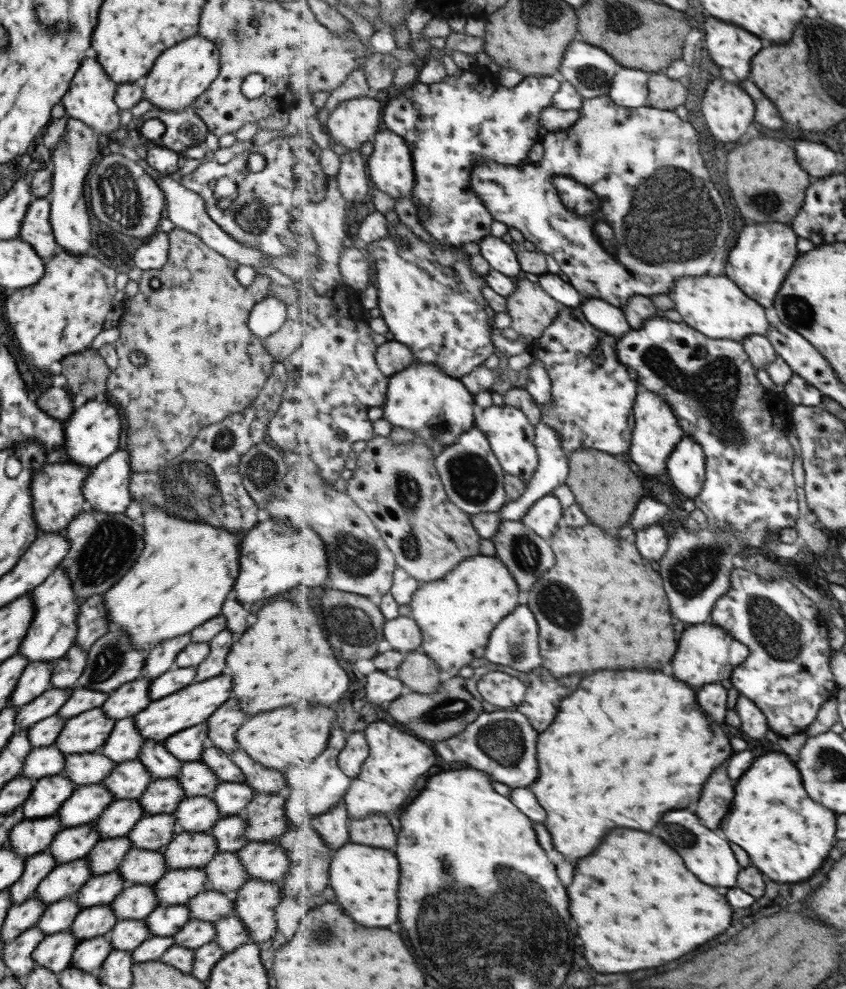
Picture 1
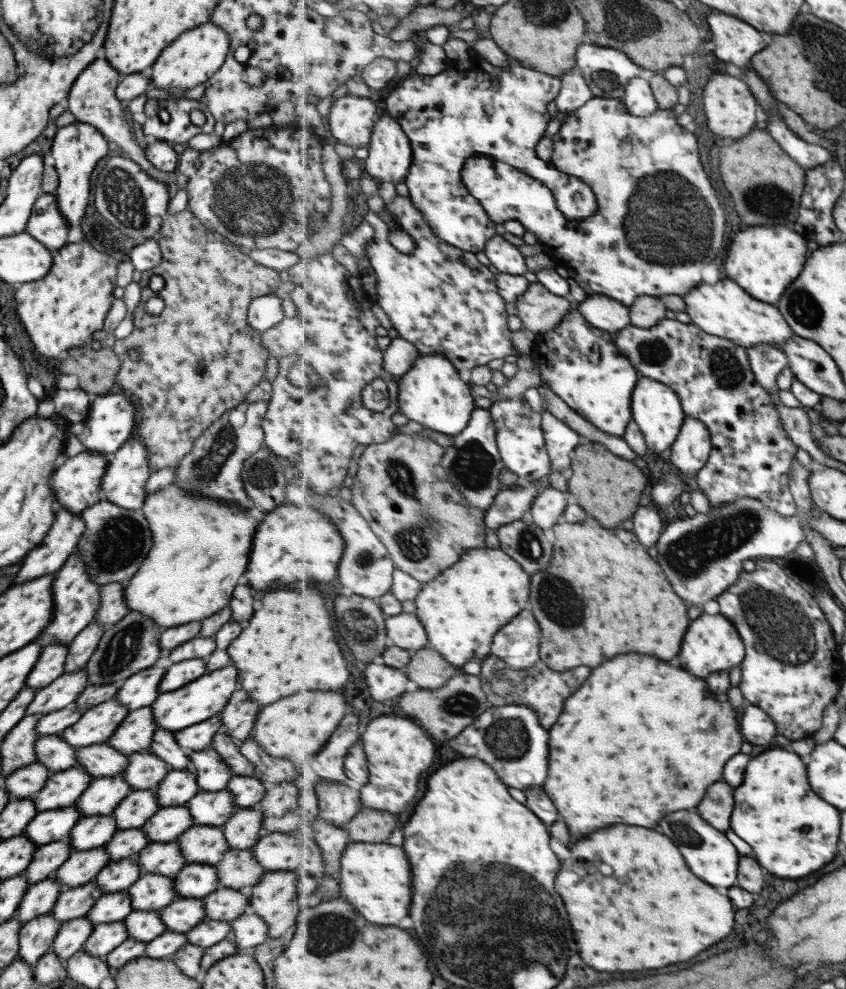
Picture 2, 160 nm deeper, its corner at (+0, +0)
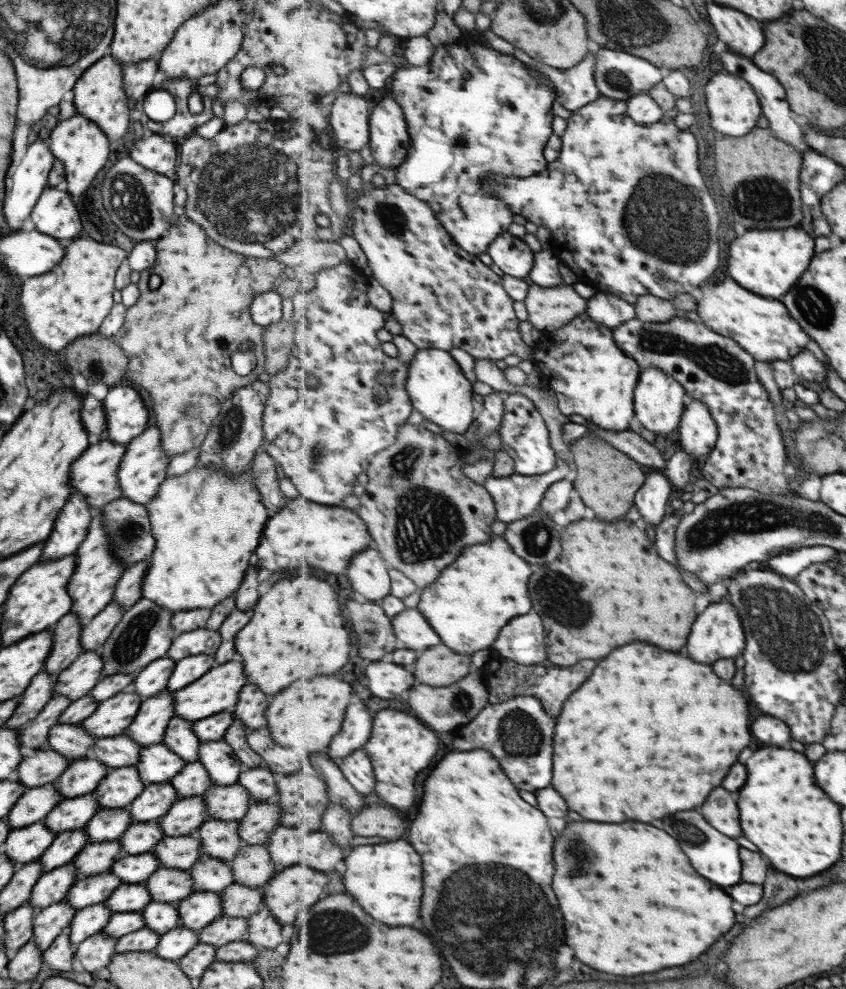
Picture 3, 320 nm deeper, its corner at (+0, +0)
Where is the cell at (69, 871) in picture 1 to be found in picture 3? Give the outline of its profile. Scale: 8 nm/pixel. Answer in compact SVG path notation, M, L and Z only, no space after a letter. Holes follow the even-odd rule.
M119 841L87 843L73 858L76 878L105 873L116 860L123 858L124 855Z

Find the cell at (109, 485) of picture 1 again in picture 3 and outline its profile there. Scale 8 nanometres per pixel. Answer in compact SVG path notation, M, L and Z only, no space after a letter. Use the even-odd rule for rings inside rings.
M149 424L145 431L126 444L121 462L117 469L117 480L122 496L131 502L146 505L158 491L165 476L165 467L170 458L161 448L160 433L156 426Z

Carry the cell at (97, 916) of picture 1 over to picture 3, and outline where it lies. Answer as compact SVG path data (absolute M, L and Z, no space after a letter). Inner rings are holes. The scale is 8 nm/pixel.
M121 883L107 896L103 906L107 906L112 913L122 913L139 911L149 902L151 902L151 895L144 883Z

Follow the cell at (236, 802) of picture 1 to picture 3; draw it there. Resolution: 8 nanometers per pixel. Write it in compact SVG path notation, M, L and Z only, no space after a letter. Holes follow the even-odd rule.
M265 766L243 768L237 783L244 786L251 802L267 802L274 799L278 791L276 776Z

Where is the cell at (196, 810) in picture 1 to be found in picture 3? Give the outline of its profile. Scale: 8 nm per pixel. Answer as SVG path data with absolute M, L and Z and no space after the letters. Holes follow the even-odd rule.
M235 783L229 786L211 785L202 795L208 819L239 821L252 803L248 790Z

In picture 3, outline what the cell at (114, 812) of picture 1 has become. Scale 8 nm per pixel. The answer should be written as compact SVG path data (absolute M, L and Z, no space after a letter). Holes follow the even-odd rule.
M169 781L151 783L128 804L127 810L133 823L157 821L177 798L178 794Z

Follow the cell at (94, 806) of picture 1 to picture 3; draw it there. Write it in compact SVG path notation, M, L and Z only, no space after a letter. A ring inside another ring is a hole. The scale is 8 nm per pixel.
M134 766L111 769L92 792L99 808L127 808L144 789Z

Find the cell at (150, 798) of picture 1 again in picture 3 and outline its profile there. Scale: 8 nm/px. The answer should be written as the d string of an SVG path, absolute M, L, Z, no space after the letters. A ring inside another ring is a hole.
M198 761L186 763L181 771L170 778L169 782L181 799L203 795L212 785L208 772Z

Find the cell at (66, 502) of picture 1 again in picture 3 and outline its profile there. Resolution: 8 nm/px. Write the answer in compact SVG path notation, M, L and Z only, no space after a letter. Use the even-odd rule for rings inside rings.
M106 438L88 447L70 464L69 480L71 492L83 495L82 498L93 511L103 505L122 497L122 490L118 485L117 469L121 462L126 445L108 441Z

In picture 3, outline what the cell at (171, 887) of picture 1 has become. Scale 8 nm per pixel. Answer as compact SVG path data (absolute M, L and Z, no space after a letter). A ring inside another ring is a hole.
M205 853L189 868L193 890L220 893L234 882L230 866L226 861L211 858Z

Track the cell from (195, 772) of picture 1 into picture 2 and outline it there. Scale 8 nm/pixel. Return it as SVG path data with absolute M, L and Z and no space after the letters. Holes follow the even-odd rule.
M211 746L197 752L186 752L190 771L195 773L198 790L215 792L226 788L227 781L233 775Z

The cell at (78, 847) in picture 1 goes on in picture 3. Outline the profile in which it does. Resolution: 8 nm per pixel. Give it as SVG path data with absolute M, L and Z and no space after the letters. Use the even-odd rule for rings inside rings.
M99 808L83 827L88 843L117 841L131 825L132 818L127 808Z

